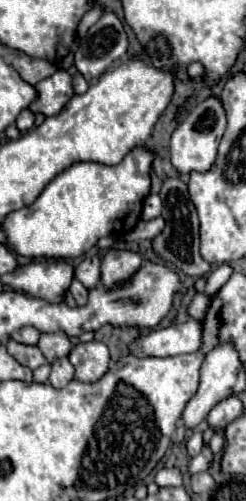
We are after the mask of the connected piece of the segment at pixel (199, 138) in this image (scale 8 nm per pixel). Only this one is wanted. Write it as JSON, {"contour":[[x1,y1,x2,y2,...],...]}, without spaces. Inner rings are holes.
{"contour":[[211,96,199,106,195,106,171,136,171,164,175,166,175,170,181,174,207,172,215,162,217,146,223,132,225,132,225,110,221,102]]}

